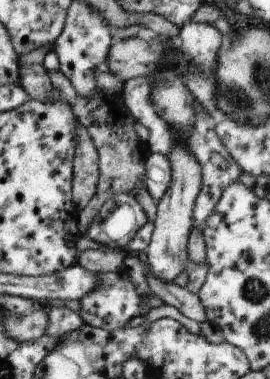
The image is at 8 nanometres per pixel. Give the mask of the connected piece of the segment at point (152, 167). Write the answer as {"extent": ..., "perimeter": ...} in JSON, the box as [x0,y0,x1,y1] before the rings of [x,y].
{"extent":[144,152,170,202],"perimeter":[[[150,152],[144,162],[144,184],[147,192],[157,202],[170,181],[170,164],[167,157],[159,152]]]}

